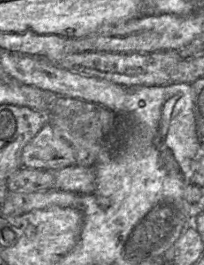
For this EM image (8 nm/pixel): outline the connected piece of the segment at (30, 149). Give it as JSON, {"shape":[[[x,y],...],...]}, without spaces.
{"shape":[[[45,124],[23,148],[21,162],[23,168],[55,170],[76,164],[76,159],[70,144]]]}

